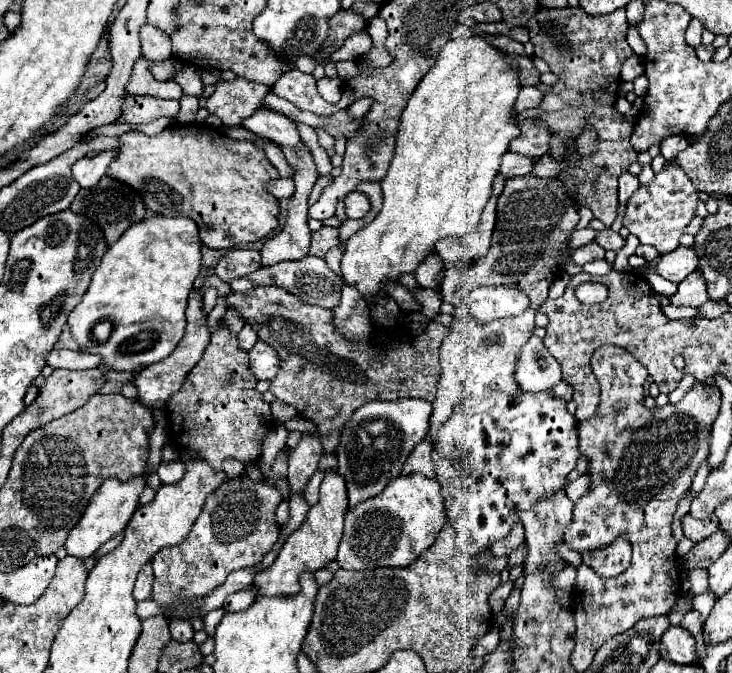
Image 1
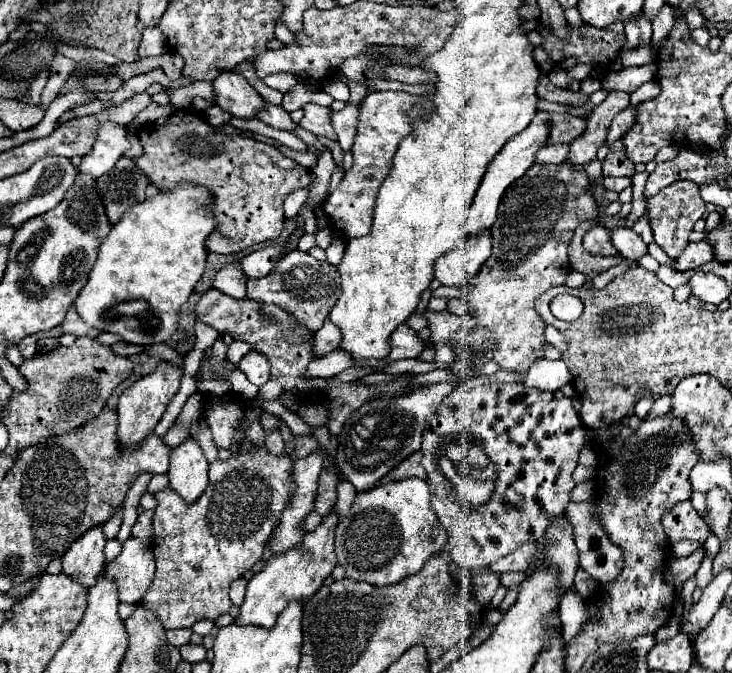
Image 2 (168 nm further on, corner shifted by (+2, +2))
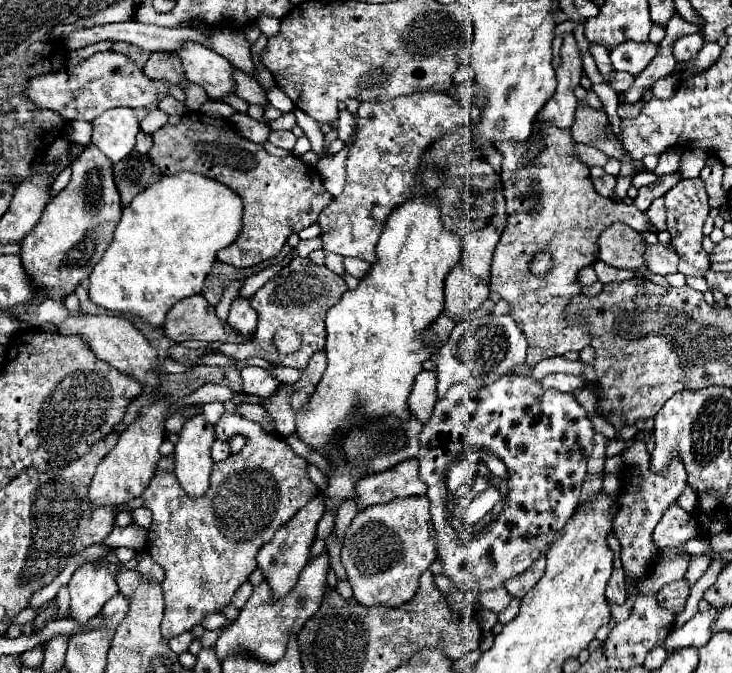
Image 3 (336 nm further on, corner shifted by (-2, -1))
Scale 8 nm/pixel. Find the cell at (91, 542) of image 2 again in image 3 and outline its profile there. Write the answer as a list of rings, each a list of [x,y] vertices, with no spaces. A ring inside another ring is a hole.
[[[85,563],[75,571],[69,583],[71,591],[69,617],[77,621],[81,629],[87,629],[89,621],[101,613],[103,605],[119,593],[119,587],[115,585],[115,573],[119,567],[123,565],[103,563],[103,567],[97,567],[93,563]]]

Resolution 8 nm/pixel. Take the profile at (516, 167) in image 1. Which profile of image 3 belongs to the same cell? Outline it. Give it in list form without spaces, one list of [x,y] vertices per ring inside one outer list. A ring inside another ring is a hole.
[[[577,145],[575,147],[575,155],[581,157],[581,161],[587,163],[589,167],[593,167],[593,165],[603,167],[609,161],[609,157],[603,151],[599,151],[599,149],[591,147],[591,145]]]

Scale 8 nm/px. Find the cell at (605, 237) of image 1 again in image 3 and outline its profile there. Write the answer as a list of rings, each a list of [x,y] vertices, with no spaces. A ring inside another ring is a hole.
[[[661,243],[647,245],[647,267],[651,273],[673,275],[679,271],[677,263],[679,263],[679,255],[675,251],[663,247]]]

